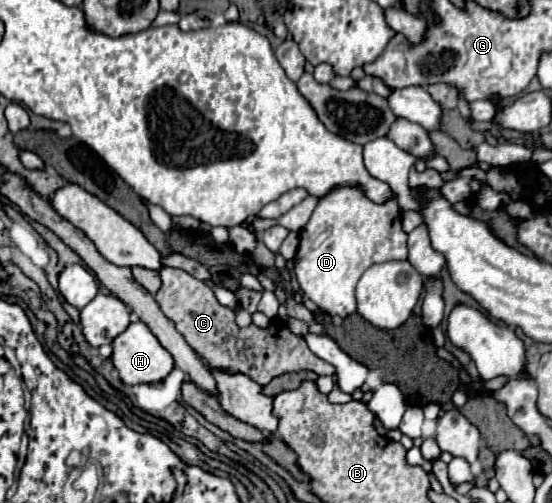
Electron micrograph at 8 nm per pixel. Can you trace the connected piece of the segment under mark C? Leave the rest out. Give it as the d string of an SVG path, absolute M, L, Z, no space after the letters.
M162 268L160 278L162 286L154 294L154 300L158 302L166 318L176 324L176 330L186 338L194 352L212 368L242 372L260 386L268 384L280 374L298 370L312 370L316 374L328 376L334 374L334 366L312 354L304 338L292 334L286 324L272 324L264 330L254 324L250 324L248 328L238 328L234 322L234 310L222 306L216 300L208 282L202 282L180 268Z

